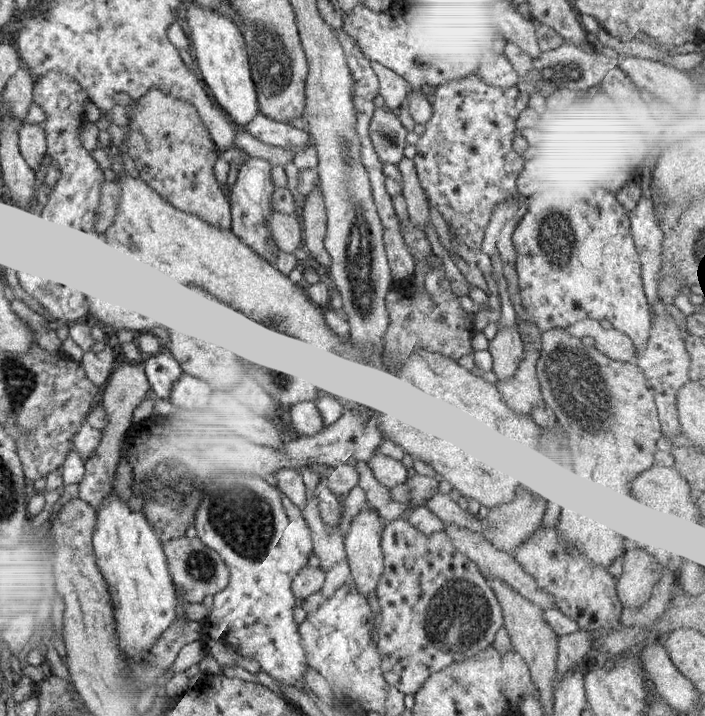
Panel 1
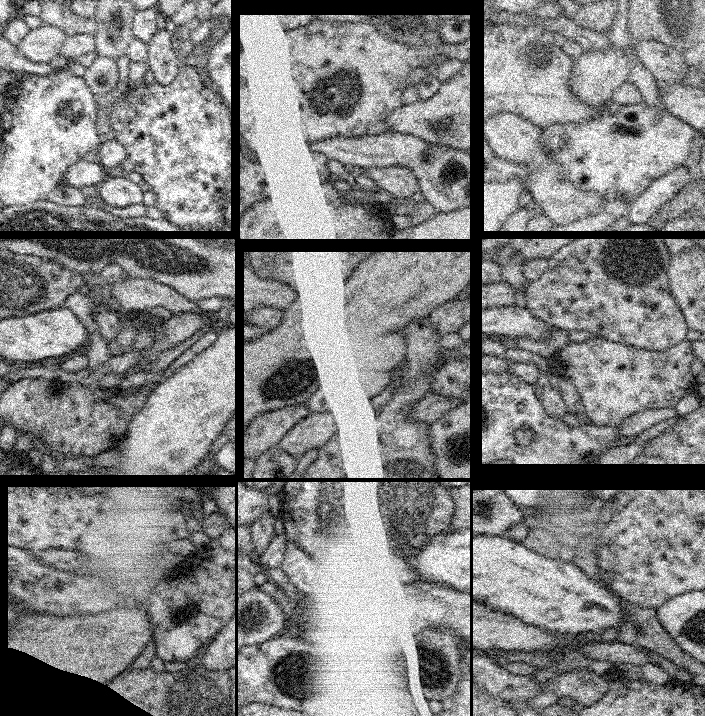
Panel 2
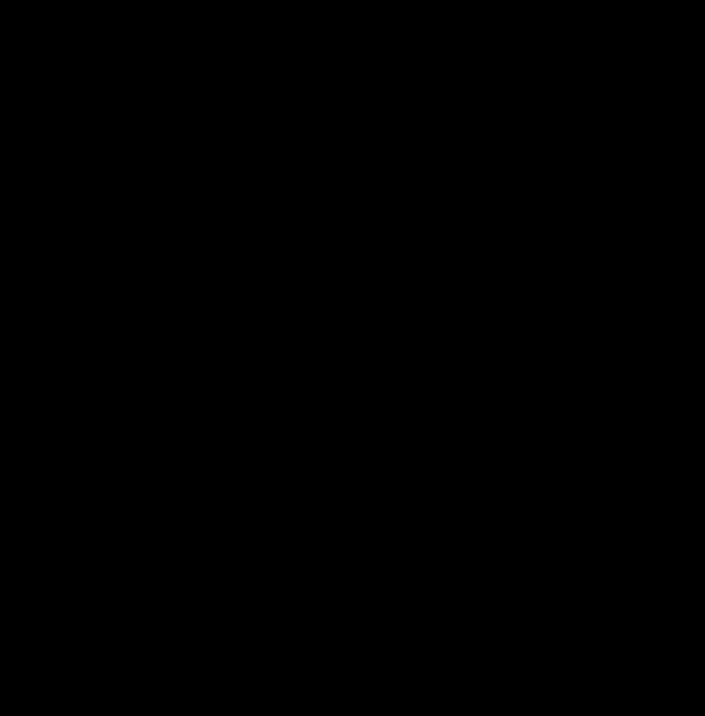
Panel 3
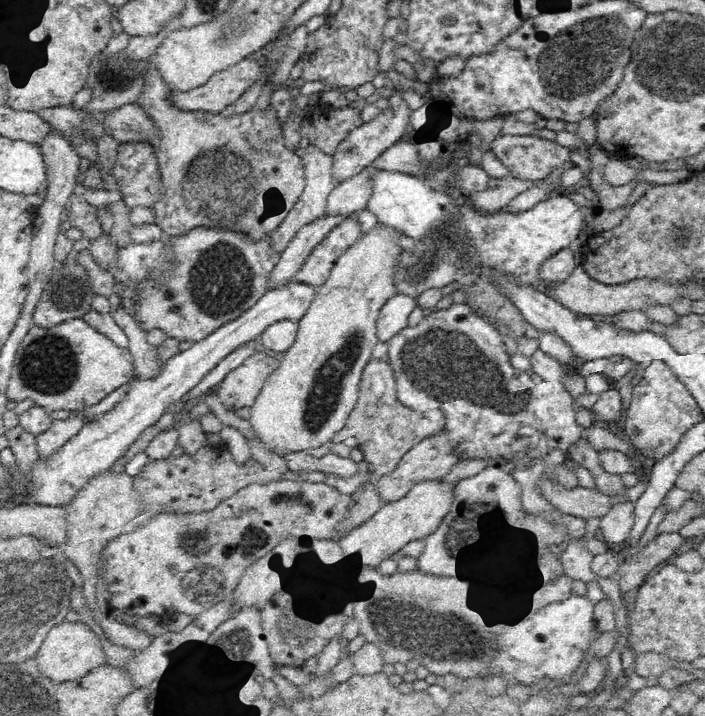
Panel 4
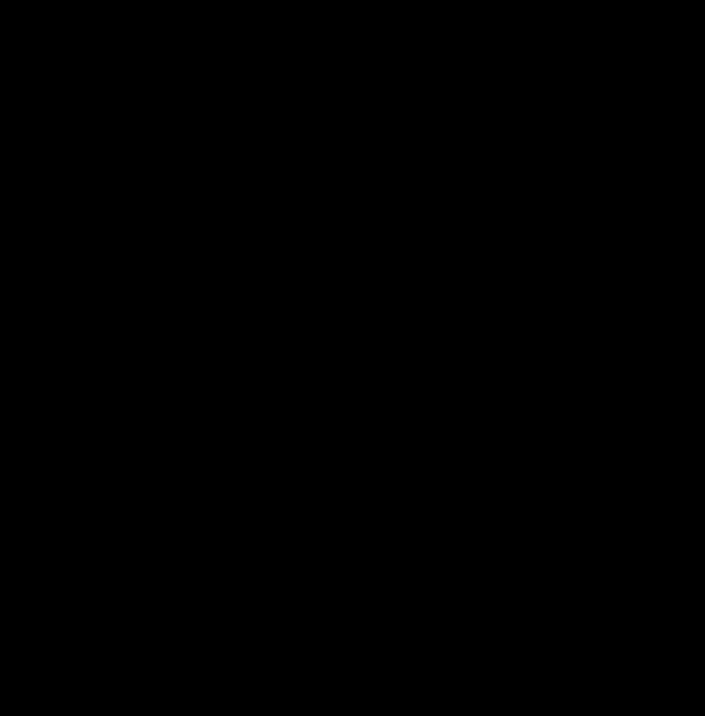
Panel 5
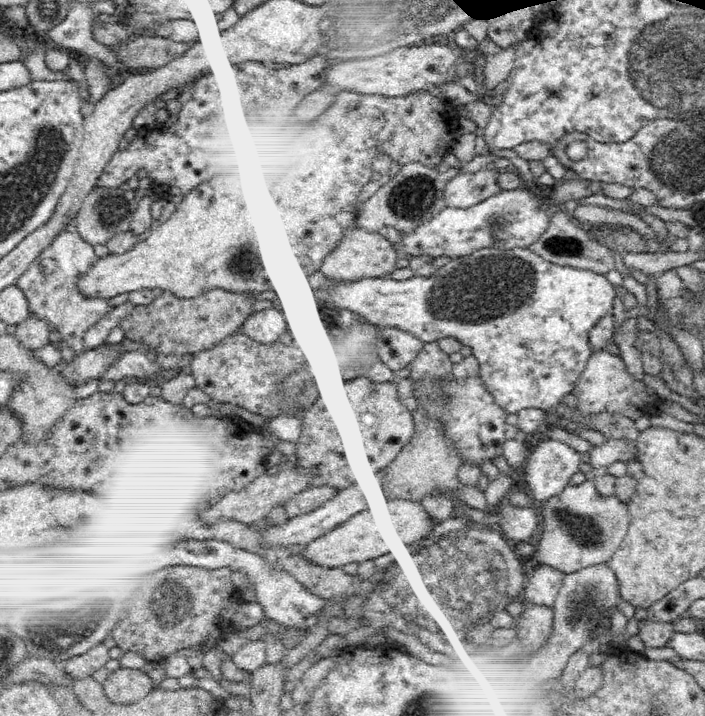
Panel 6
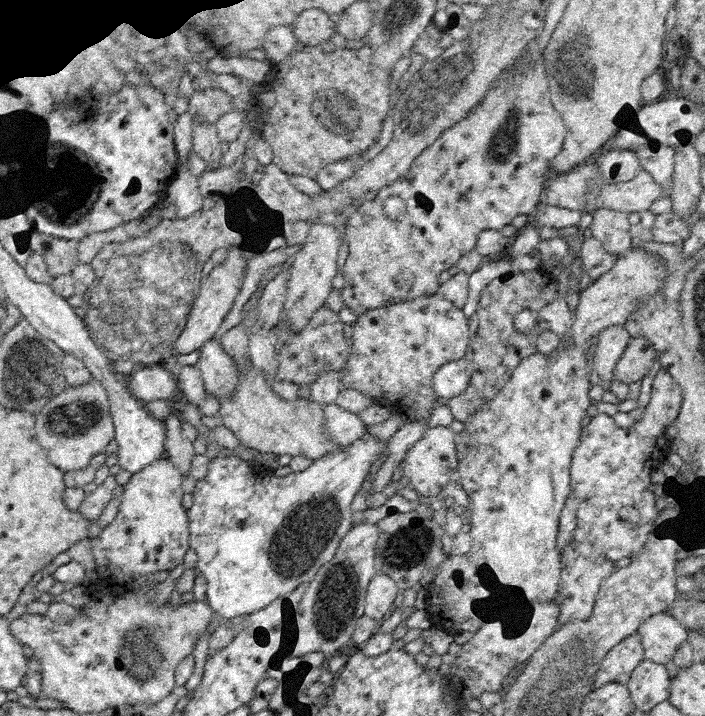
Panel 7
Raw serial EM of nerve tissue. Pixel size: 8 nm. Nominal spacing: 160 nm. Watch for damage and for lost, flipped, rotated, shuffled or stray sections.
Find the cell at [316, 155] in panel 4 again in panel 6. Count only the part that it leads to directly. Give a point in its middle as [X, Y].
[416, 193]

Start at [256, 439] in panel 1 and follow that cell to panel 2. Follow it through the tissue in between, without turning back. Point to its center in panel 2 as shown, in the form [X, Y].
[312, 433]

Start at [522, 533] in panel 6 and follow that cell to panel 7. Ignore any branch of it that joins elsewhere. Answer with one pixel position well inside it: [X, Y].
[149, 383]

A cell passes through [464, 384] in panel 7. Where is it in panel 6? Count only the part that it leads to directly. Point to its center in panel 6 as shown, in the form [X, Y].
[265, 326]

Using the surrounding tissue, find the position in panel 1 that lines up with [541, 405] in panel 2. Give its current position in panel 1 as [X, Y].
[293, 576]

